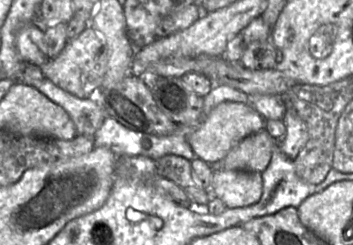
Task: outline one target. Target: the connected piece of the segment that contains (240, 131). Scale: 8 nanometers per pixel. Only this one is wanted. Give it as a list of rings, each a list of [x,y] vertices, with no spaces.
[[[225,101],[214,107],[189,142],[194,153],[209,164],[222,160],[243,138],[265,128],[263,117],[249,103]]]

